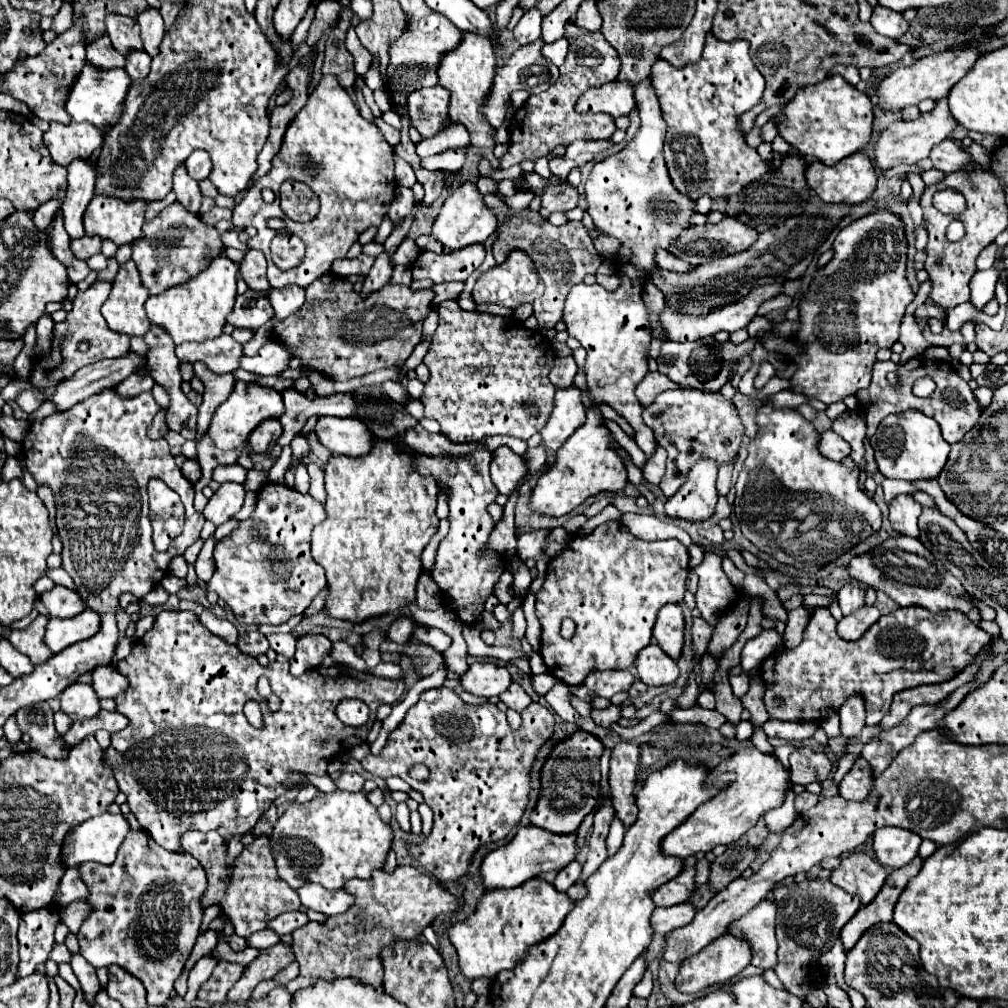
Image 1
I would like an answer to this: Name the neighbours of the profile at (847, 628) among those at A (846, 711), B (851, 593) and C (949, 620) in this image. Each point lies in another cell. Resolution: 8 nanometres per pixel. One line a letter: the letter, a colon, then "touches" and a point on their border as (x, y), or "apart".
A: apart
B: touches (854, 610)
C: touches (858, 638)

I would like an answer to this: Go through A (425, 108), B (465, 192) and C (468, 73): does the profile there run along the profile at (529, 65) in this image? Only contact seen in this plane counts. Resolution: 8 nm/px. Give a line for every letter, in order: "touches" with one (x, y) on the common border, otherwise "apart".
A: apart
B: apart
C: touches (487, 101)

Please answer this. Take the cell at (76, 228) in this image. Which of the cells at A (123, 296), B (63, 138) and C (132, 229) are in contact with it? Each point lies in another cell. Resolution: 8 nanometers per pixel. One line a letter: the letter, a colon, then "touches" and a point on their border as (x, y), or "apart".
A: apart
B: touches (77, 159)
C: touches (83, 216)

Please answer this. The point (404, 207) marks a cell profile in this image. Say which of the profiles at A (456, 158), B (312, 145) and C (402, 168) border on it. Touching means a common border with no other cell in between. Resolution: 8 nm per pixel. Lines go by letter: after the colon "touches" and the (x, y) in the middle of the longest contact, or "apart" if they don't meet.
A: apart
B: touches (392, 202)
C: touches (404, 186)

